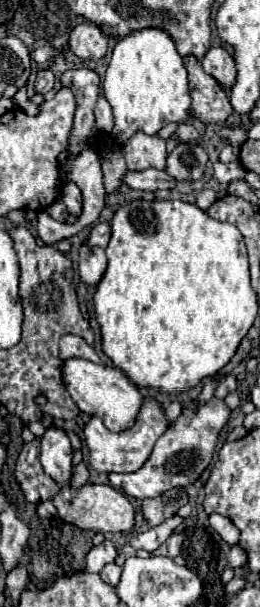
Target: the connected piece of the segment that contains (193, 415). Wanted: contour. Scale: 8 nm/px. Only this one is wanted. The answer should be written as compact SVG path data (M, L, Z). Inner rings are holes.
M212 397L206 405L200 405L196 411L184 409L182 415L176 419L174 425L168 427L168 431L156 441L154 451L150 459L144 463L142 469L136 473L120 475L120 473L110 473L110 485L128 497L134 499L148 499L148 497L158 497L162 491L172 489L172 487L186 487L194 483L202 471L210 465L214 447L218 443L220 431L228 423L230 409L222 399Z

